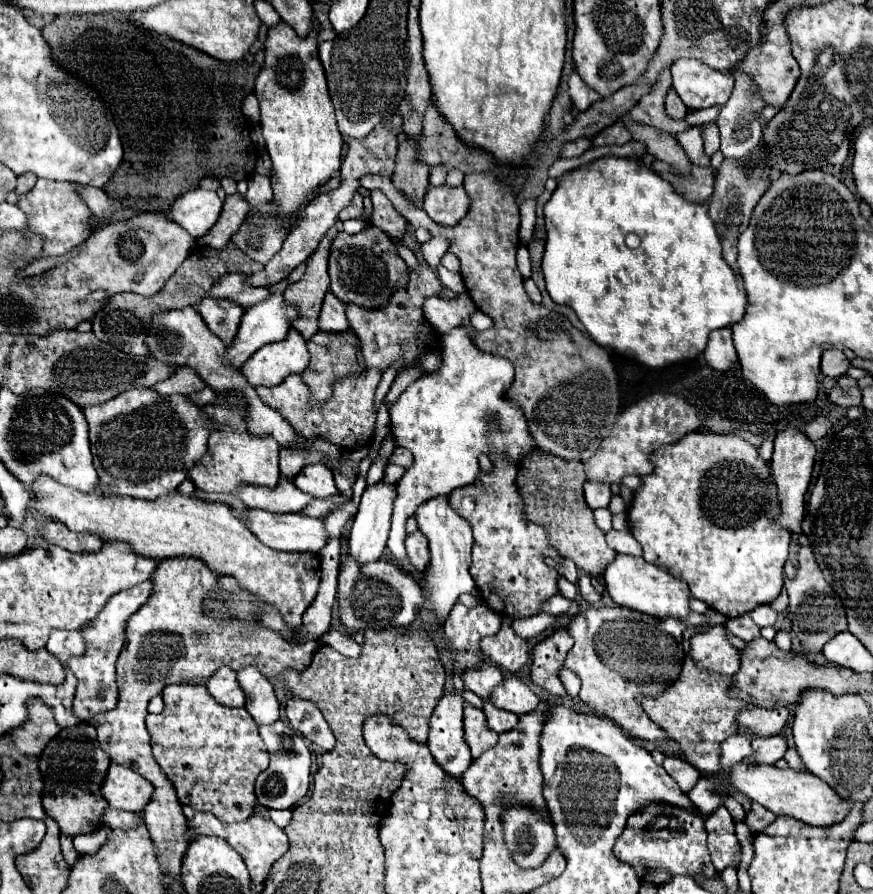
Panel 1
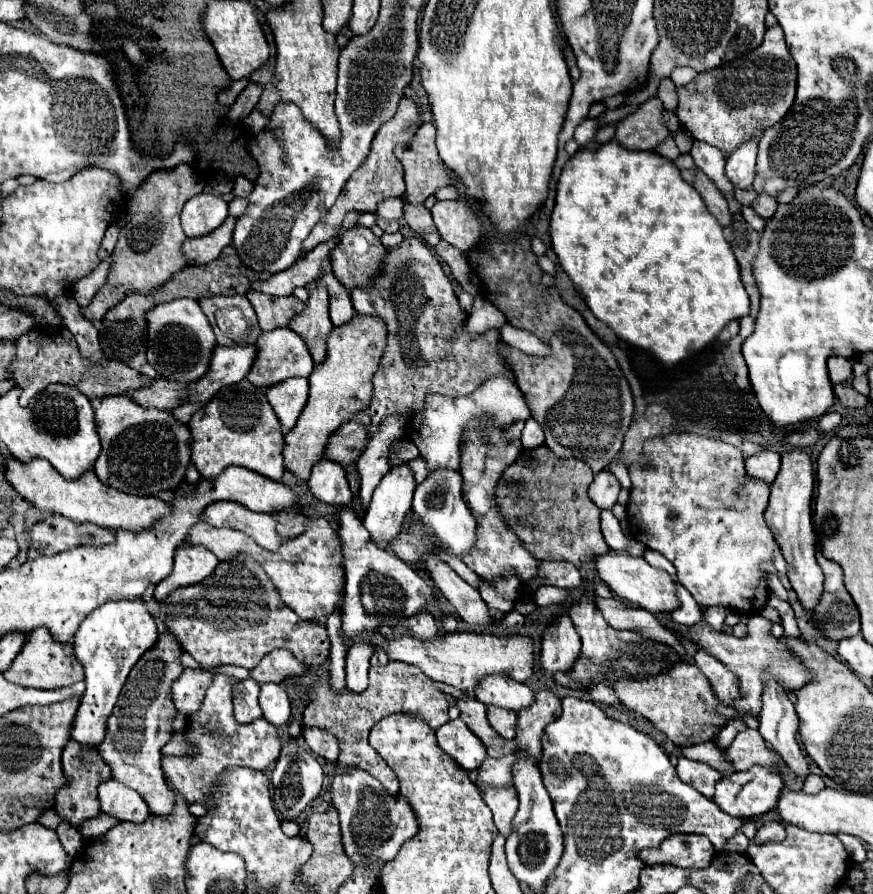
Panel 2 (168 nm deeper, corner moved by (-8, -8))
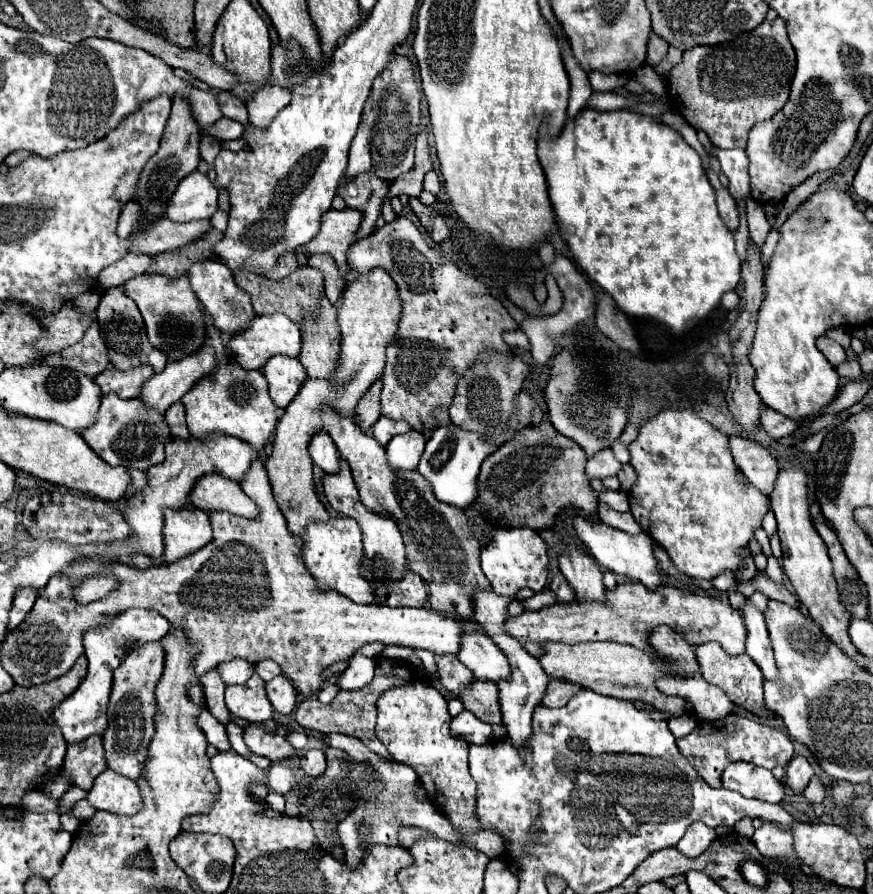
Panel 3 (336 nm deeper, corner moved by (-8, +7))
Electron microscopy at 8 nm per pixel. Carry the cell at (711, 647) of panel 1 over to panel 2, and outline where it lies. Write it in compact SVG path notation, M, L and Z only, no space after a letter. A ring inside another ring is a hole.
M698 650L694 654L694 664L702 670L702 674L708 678L708 682L712 684L712 690L716 694L716 698L726 704L732 706L734 700L740 698L740 684L738 678L728 672L722 662L718 662L714 656L708 656L704 650Z

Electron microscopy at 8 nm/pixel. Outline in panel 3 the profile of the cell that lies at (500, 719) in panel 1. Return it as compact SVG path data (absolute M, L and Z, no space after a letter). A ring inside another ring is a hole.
M474 681L468 689L462 693L462 703L464 709L474 713L478 719L490 723L490 725L500 725L502 723L502 713L500 713L500 703L498 703L498 685L492 681Z

